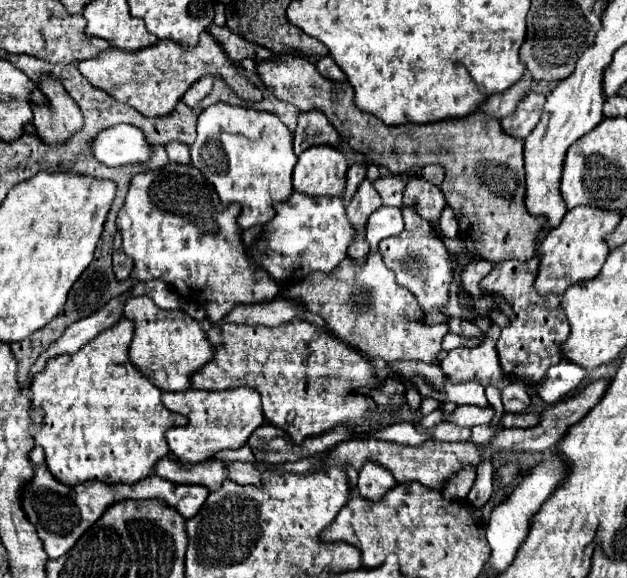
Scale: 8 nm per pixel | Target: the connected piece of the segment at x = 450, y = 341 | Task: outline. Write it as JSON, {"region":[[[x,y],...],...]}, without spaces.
{"region":[[[448,332],[446,336],[444,336],[444,340],[442,340],[442,348],[444,350],[452,350],[452,348],[460,348],[460,346],[468,346],[468,348],[476,348],[480,344],[480,340],[476,340],[476,338],[464,338],[464,336],[458,336],[458,334],[452,334],[452,332]]]}

